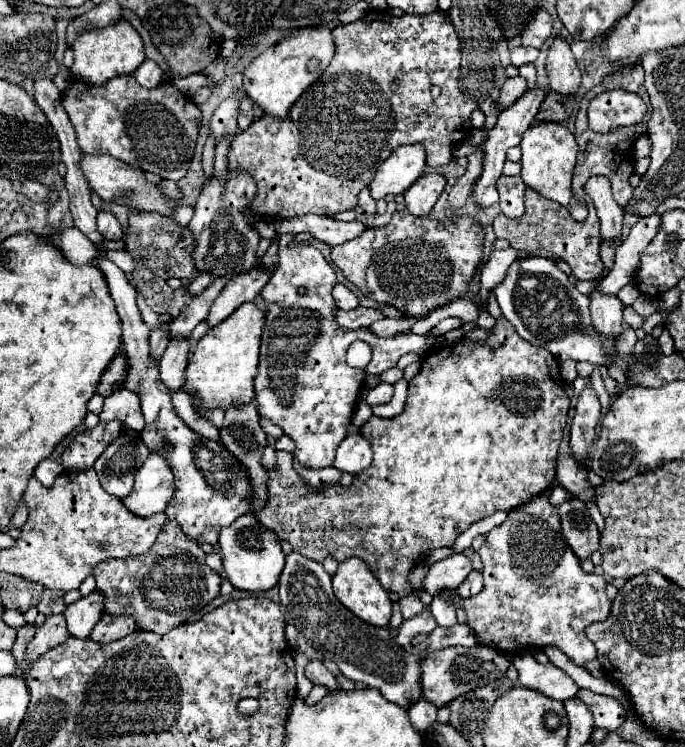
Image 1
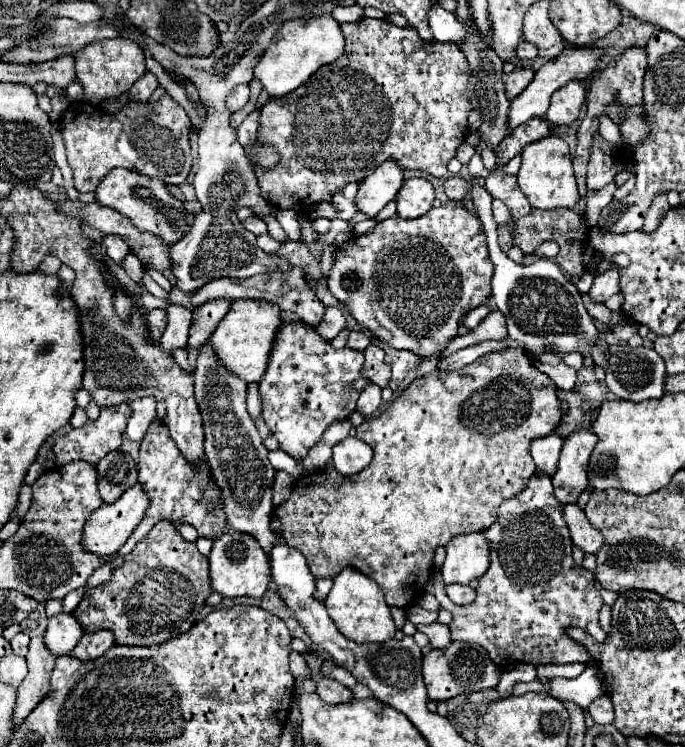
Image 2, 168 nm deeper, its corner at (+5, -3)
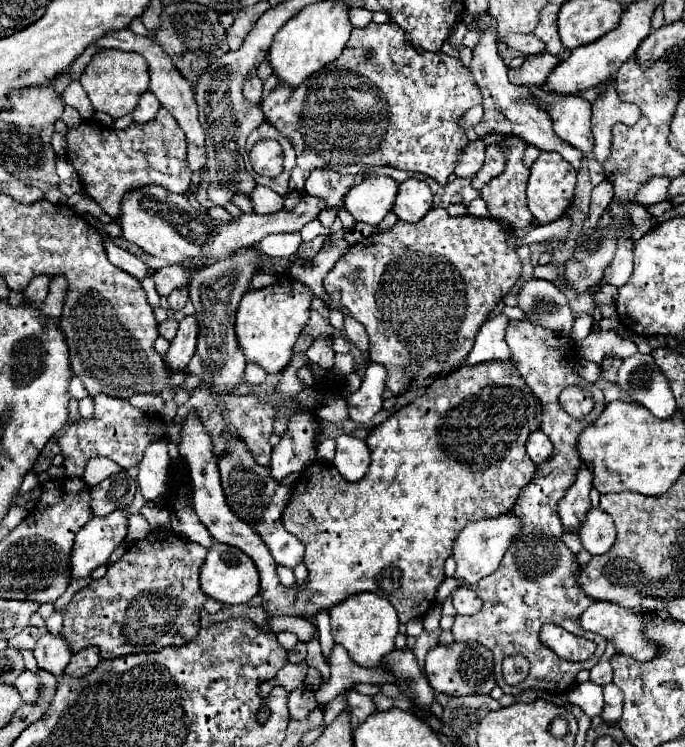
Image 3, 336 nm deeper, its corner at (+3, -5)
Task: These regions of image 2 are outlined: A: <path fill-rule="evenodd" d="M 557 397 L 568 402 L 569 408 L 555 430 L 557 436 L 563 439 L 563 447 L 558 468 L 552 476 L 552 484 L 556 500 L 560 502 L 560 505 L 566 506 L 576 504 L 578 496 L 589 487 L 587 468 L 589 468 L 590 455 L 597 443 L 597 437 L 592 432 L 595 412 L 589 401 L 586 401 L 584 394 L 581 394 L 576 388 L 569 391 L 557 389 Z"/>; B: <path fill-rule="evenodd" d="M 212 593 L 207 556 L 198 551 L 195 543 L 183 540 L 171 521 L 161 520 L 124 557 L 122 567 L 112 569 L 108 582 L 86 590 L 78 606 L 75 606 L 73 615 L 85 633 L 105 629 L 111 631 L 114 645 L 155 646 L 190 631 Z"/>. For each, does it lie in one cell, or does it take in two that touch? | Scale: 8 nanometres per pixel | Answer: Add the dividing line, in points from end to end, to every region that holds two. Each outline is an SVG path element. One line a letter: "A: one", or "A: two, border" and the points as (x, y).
A: two, border (591, 424), (576, 429), (563, 439)
B: one

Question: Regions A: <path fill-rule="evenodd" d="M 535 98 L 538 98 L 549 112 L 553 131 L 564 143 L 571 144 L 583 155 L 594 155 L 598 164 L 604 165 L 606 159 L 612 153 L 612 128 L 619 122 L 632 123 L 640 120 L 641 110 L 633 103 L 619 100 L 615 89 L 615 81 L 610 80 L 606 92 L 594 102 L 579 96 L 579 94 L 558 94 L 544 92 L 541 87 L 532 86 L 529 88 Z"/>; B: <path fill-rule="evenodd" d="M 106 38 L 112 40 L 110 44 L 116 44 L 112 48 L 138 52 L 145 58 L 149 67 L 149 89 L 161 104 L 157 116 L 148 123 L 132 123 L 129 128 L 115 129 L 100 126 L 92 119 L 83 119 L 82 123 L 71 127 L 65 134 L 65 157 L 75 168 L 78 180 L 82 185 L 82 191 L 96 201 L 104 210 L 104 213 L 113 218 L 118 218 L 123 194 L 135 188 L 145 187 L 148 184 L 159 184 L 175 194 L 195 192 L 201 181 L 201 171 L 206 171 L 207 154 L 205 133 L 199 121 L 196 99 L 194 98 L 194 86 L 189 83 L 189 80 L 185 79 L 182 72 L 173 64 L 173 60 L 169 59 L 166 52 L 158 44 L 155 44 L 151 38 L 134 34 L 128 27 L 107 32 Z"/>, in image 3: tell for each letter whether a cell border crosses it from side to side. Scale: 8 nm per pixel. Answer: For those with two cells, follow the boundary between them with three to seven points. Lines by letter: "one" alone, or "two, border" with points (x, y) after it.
A: two, border (593, 102), (591, 104), (590, 116), (593, 145), (589, 153), (590, 155)
B: two, border (161, 107), (168, 110), (183, 132), (186, 162), (191, 170), (188, 188), (190, 191)

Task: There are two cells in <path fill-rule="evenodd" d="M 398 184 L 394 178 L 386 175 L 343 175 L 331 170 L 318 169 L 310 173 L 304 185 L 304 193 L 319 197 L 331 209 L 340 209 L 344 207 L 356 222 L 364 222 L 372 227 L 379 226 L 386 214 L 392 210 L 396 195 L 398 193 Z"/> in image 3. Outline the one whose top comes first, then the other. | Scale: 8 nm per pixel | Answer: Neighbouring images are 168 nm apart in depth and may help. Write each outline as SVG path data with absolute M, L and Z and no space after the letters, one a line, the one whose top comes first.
M318 169L310 173L304 185L304 193L319 197L331 209L343 207L346 193L362 183L363 175L343 175L331 170Z
M367 174L363 177L362 183L346 193L343 207L356 222L377 227L392 210L398 186L396 180L390 176Z

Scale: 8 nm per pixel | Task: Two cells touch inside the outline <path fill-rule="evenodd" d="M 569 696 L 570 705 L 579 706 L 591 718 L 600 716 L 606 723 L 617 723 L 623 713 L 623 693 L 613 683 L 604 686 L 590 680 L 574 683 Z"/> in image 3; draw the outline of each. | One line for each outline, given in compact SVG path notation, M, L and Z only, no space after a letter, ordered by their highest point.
M588 680L574 683L569 693L570 705L579 706L589 717L599 716L604 707L603 686Z
M609 683L603 686L604 707L599 714L606 723L618 722L623 713L623 693L616 684Z

